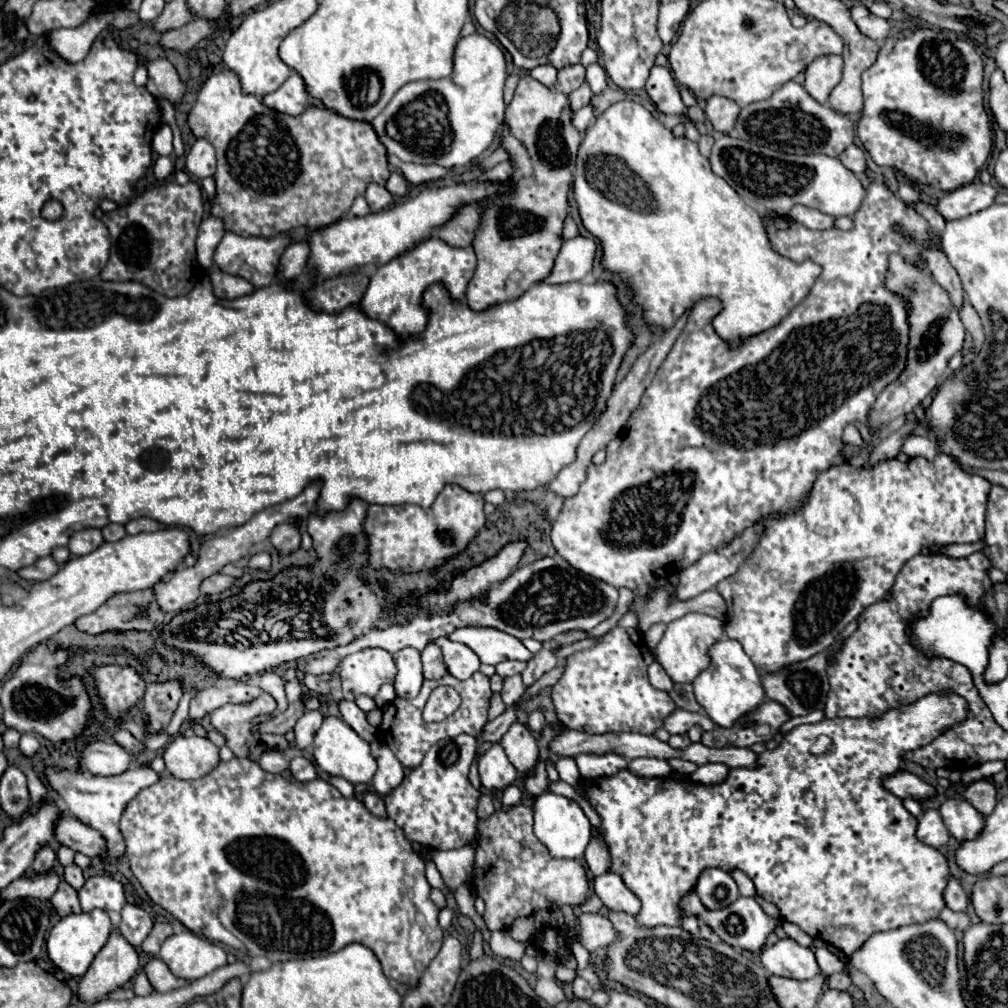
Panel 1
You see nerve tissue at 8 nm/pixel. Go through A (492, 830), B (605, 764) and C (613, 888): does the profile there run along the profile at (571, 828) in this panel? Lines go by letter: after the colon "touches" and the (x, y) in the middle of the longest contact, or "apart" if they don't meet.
A: touches (545, 845)
B: apart
C: apart

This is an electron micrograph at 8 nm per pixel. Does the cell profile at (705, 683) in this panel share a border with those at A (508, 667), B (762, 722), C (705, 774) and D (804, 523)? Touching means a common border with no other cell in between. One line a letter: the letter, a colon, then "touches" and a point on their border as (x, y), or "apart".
A: apart
B: touches (744, 713)
C: apart
D: touches (744, 651)

